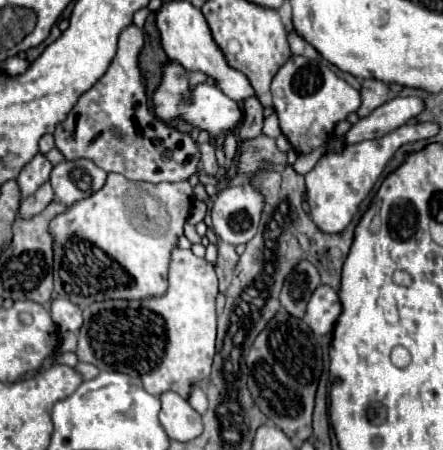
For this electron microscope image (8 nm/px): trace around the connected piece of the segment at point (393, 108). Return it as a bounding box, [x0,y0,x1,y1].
[345,97,425,143]

